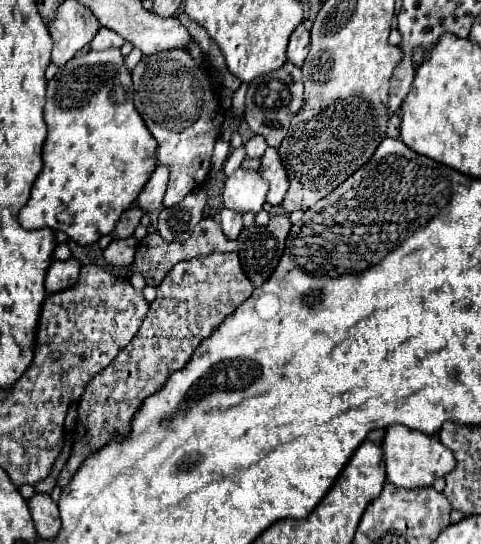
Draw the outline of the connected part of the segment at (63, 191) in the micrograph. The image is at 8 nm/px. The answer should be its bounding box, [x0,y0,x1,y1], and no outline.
[18,49,156,245]

